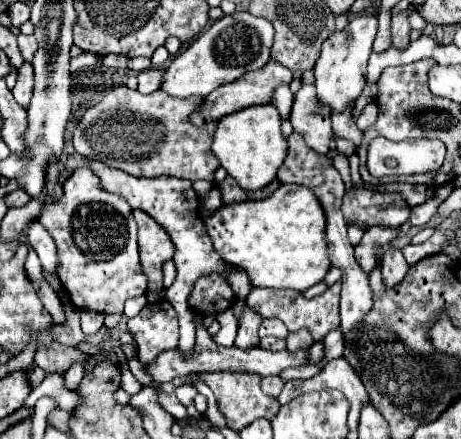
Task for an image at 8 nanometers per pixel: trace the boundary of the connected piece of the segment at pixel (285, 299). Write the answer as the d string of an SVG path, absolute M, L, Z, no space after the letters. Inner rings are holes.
M340 281L330 285L322 295L304 299L300 291L288 291L288 289L270 289L270 287L254 287L246 299L246 303L262 313L262 317L276 317L280 319L290 331L298 329L308 329L314 341L322 341L326 333L332 329L338 329L340 325L340 315L338 315L338 301L340 301Z

